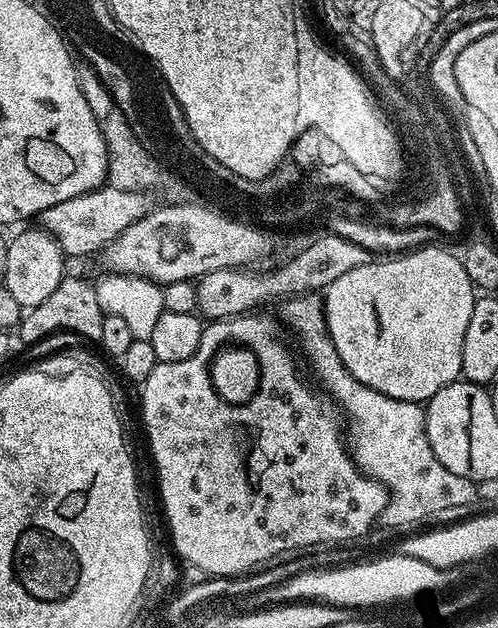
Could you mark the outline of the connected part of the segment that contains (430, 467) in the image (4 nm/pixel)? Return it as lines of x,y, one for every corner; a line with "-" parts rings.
316,294
297,295
285,299
282,306
284,320
296,331
300,348
316,375
315,383
333,401
340,400
338,408
346,421
346,447
352,463
364,475
377,480
388,490
381,525
402,528
442,510
454,510
477,503
477,483
446,470
446,466
438,462
426,434
425,409
420,404
390,398
386,394
378,394
378,390
370,390
370,386
358,382
358,378
351,376
342,366
338,352
334,350
334,342
328,337
321,297

